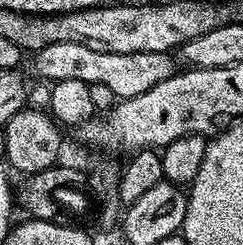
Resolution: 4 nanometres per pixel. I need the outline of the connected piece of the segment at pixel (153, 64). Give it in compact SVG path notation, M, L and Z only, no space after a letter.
M61 41L45 45L45 49L34 52L31 67L39 79L47 79L48 84L57 81L85 81L92 88L104 87L115 94L116 100L132 99L141 93L149 93L153 85L165 81L176 74L177 63L168 52L146 51L145 53L113 53L90 47L88 43Z

